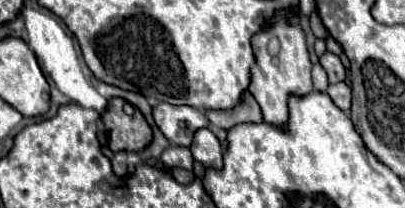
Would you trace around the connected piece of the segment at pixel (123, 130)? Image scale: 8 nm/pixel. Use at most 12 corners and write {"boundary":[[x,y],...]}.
{"boundary":[[124,99],[102,113],[110,149],[144,151],[152,129]]}

